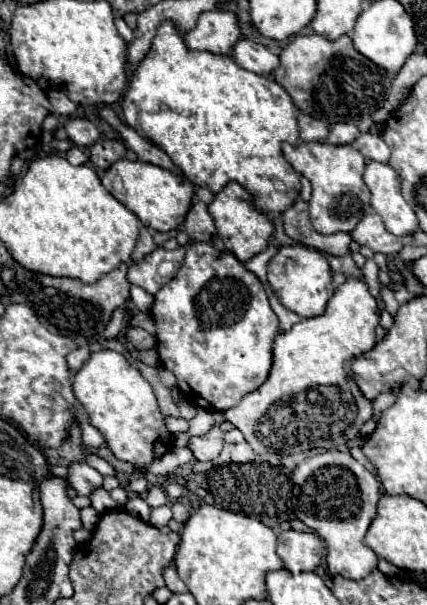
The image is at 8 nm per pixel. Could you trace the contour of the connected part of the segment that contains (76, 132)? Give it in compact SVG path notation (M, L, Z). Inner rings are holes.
M70 118L66 122L66 132L68 132L68 138L80 148L92 146L100 138L100 130L96 128L96 124L86 118Z

